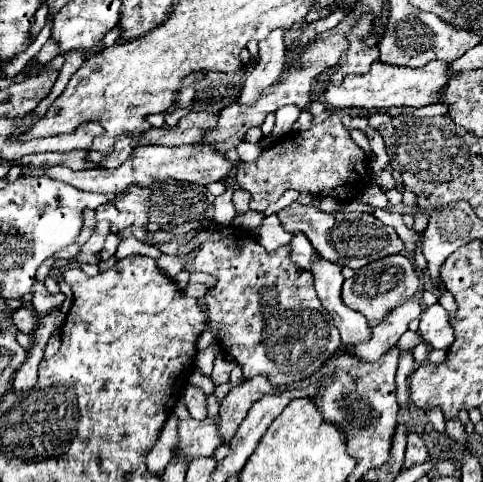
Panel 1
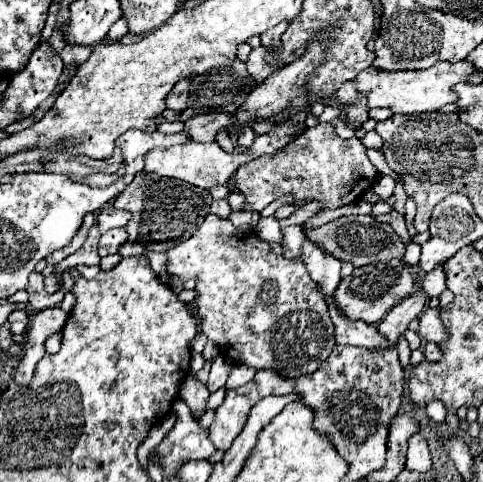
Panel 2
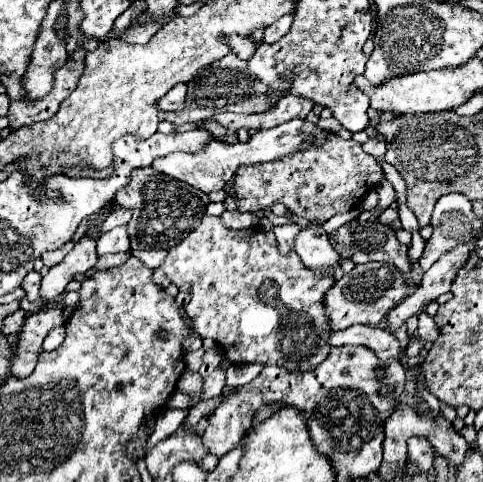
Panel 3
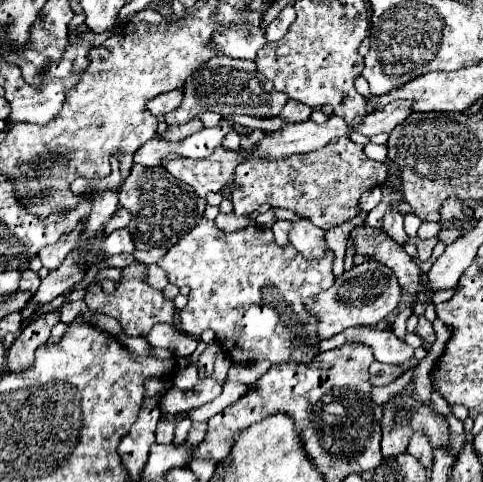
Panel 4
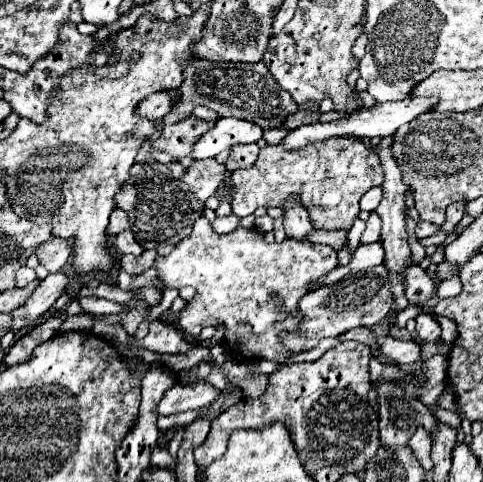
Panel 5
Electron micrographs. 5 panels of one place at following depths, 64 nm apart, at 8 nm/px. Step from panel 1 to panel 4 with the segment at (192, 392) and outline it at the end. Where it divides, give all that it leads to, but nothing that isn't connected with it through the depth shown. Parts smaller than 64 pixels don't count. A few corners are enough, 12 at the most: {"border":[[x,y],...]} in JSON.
{"border":[[196,366],[178,370],[174,384],[178,388],[194,386],[198,378]]}

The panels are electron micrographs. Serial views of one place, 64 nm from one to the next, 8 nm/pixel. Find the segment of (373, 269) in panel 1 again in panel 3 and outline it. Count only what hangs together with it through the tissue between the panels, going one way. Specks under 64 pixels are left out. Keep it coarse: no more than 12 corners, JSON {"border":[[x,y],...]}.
{"border":[[356,264],[324,296],[332,332],[408,296],[392,264]]}

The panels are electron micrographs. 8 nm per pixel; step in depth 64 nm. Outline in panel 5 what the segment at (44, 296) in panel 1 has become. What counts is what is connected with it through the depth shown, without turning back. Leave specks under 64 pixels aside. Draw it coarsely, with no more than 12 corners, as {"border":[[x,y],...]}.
{"border":[[32,268],[16,270],[16,286],[26,286],[36,280]]}

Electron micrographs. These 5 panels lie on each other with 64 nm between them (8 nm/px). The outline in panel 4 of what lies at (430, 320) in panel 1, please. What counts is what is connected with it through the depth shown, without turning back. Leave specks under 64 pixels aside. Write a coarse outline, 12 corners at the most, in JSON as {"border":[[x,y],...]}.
{"border":[[420,316],[416,334],[430,346],[436,332],[432,322]]}

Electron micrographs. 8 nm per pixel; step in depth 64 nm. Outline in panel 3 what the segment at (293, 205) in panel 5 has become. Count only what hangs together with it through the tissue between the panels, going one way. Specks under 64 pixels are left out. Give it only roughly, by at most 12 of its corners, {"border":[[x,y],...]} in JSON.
{"border":[[322,226],[302,228],[294,252],[334,274],[340,260]]}

